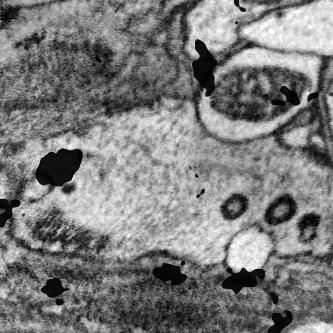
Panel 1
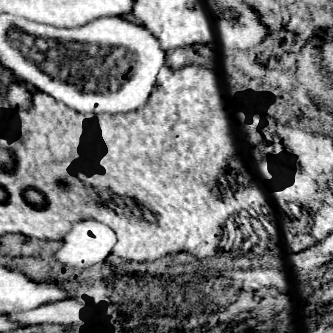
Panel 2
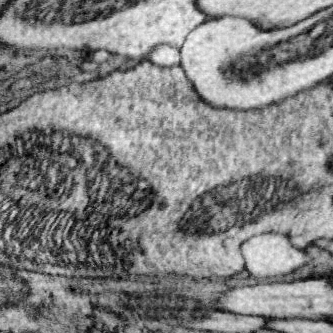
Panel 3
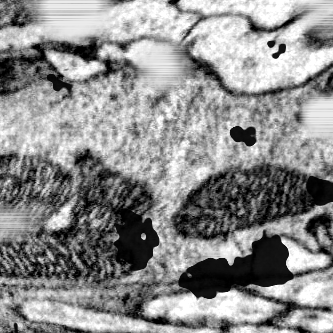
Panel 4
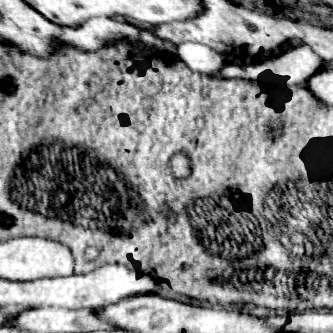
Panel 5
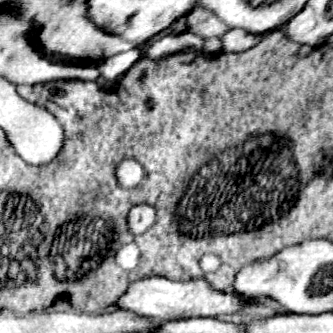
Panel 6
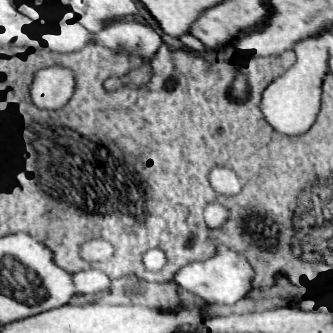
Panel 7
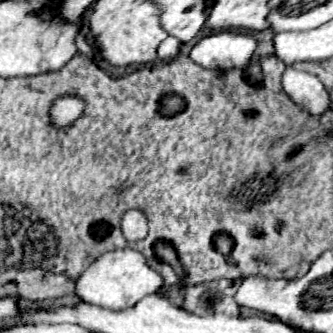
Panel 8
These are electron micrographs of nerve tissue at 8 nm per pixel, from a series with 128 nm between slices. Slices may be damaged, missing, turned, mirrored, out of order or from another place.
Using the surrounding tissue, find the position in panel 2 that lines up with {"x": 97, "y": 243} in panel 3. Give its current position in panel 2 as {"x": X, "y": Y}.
{"x": 252, "y": 239}

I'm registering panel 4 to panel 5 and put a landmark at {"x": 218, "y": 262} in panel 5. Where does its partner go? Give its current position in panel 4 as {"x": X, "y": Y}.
{"x": 107, "y": 254}

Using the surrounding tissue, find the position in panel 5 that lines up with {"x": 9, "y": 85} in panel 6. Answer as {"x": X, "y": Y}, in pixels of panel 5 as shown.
{"x": 304, "y": 81}

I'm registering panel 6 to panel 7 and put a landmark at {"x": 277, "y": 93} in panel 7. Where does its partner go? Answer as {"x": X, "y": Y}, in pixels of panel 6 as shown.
{"x": 47, "y": 120}

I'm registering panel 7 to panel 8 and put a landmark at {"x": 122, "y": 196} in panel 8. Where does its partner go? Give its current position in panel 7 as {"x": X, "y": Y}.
{"x": 229, "y": 189}

